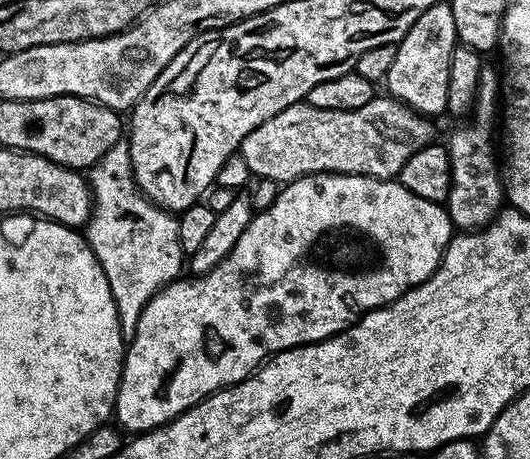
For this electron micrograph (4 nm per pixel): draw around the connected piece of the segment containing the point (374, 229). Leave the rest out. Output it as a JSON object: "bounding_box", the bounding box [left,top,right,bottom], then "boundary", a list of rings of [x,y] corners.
{"bounding_box":[114,175,454,433],"boundary":[[[303,175],[292,183],[285,183],[279,188],[276,200],[265,211],[257,210],[252,216],[250,225],[246,225],[246,233],[238,237],[238,245],[230,249],[230,253],[210,273],[195,277],[181,277],[167,283],[142,309],[142,317],[138,317],[138,329],[127,344],[124,353],[124,368],[120,374],[120,388],[116,394],[114,419],[125,432],[143,433],[161,427],[177,419],[184,411],[201,403],[215,391],[223,391],[225,387],[233,387],[247,379],[261,363],[273,353],[285,351],[291,347],[301,347],[304,343],[317,343],[344,331],[360,320],[361,315],[373,311],[375,307],[386,307],[398,297],[402,297],[410,288],[424,283],[440,265],[440,258],[452,240],[454,228],[448,216],[447,206],[426,201],[426,197],[418,197],[418,193],[410,193],[396,179],[375,179],[369,175]]]}

